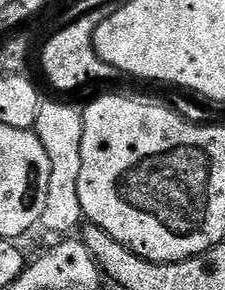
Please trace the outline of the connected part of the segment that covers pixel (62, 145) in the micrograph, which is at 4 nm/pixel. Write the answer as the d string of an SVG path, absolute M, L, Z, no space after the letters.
M43 101L34 131L48 154L50 174L48 195L39 225L43 231L64 236L73 232L83 221L79 198L80 169L83 158L80 157L80 143L83 141L82 112L58 102Z

